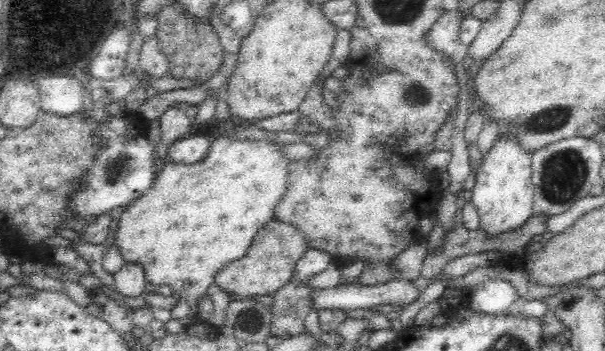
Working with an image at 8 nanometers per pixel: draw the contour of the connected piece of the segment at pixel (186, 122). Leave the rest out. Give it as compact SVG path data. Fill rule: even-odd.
M170 106L160 115L157 123L161 127L161 142L157 149L164 154L175 141L193 132L193 120L184 110Z

